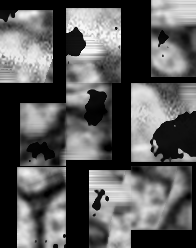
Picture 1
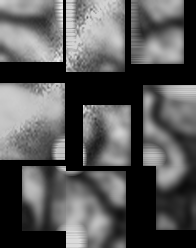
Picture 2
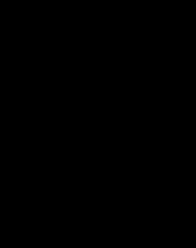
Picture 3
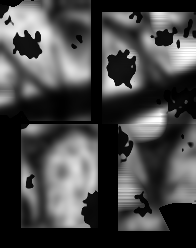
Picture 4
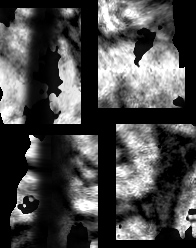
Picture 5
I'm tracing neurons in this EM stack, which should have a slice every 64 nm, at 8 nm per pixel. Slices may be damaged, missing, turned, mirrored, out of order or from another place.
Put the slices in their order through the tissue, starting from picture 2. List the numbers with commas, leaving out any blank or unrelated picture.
2, 4, 1, 5

